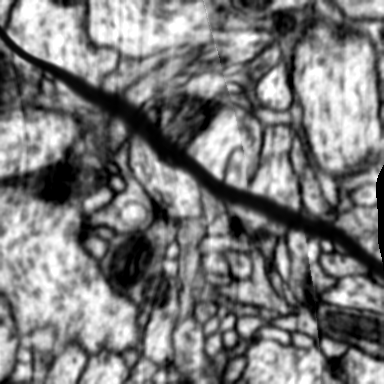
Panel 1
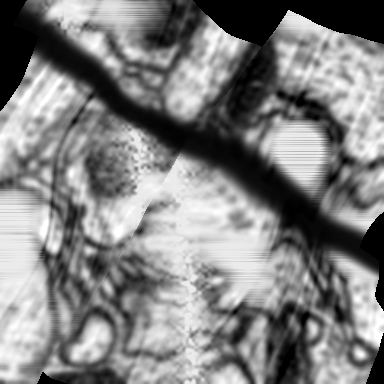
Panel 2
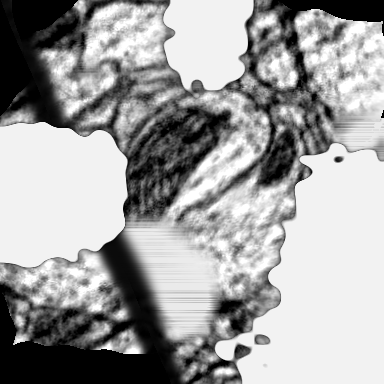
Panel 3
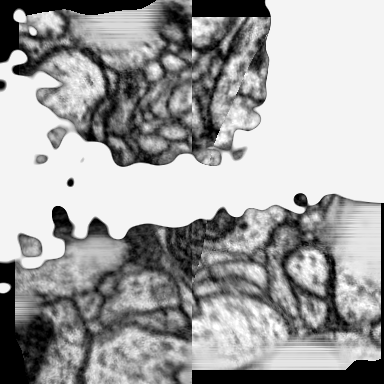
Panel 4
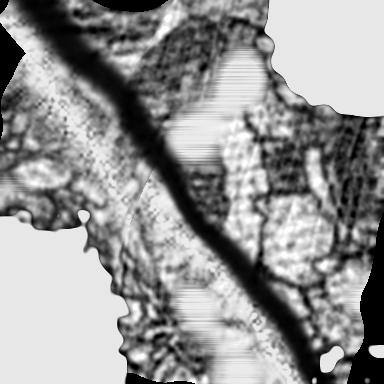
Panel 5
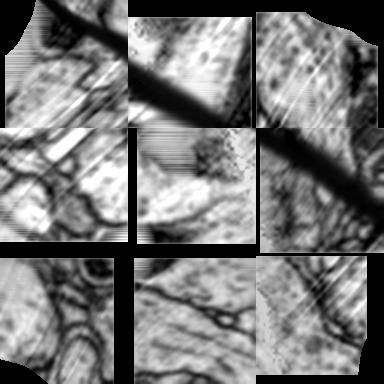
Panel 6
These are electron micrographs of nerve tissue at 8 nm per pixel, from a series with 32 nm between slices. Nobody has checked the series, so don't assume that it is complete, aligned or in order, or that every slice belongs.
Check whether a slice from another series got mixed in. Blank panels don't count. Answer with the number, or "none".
5

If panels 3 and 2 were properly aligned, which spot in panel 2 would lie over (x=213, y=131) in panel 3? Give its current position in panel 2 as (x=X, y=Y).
(x=106, y=190)

